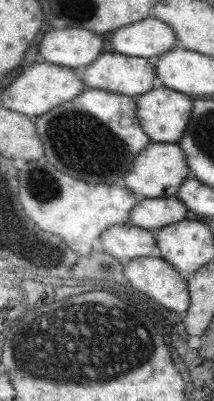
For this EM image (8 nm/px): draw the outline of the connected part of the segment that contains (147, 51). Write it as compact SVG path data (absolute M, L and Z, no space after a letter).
M150 16L110 31L108 42L115 53L147 59L155 59L177 46L172 28Z

